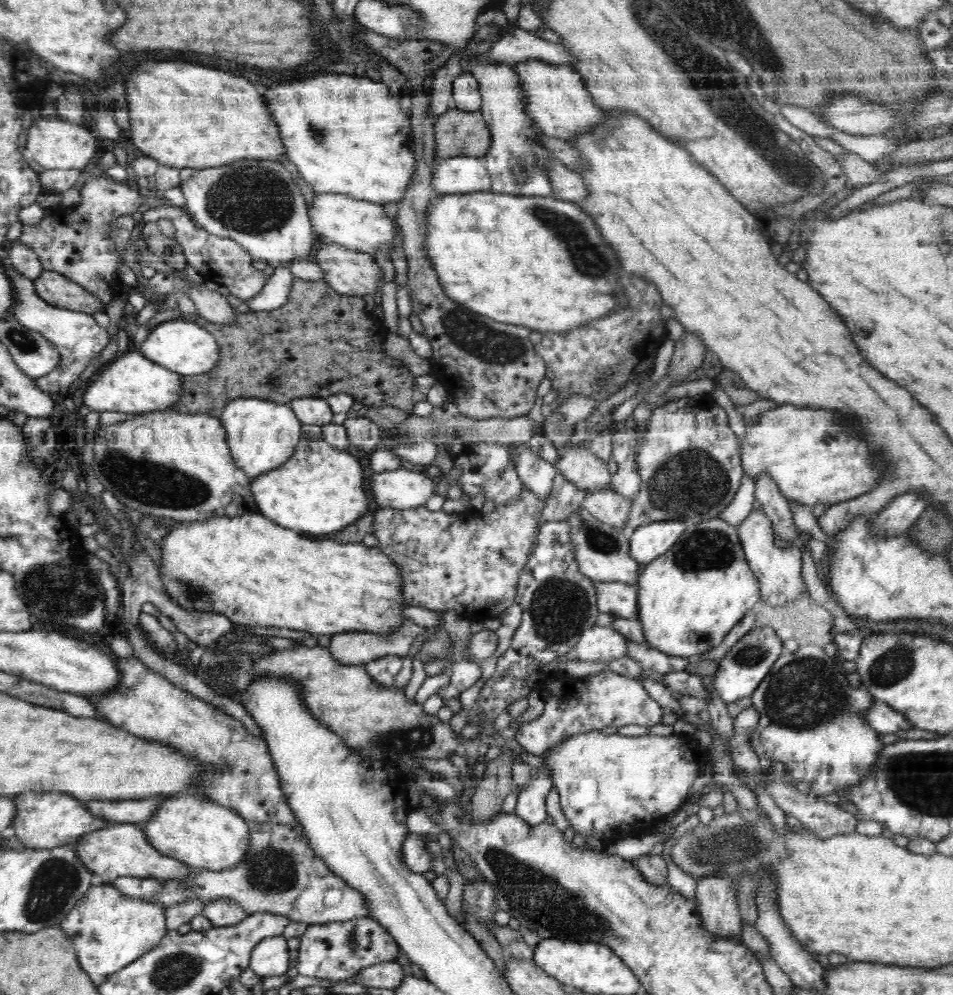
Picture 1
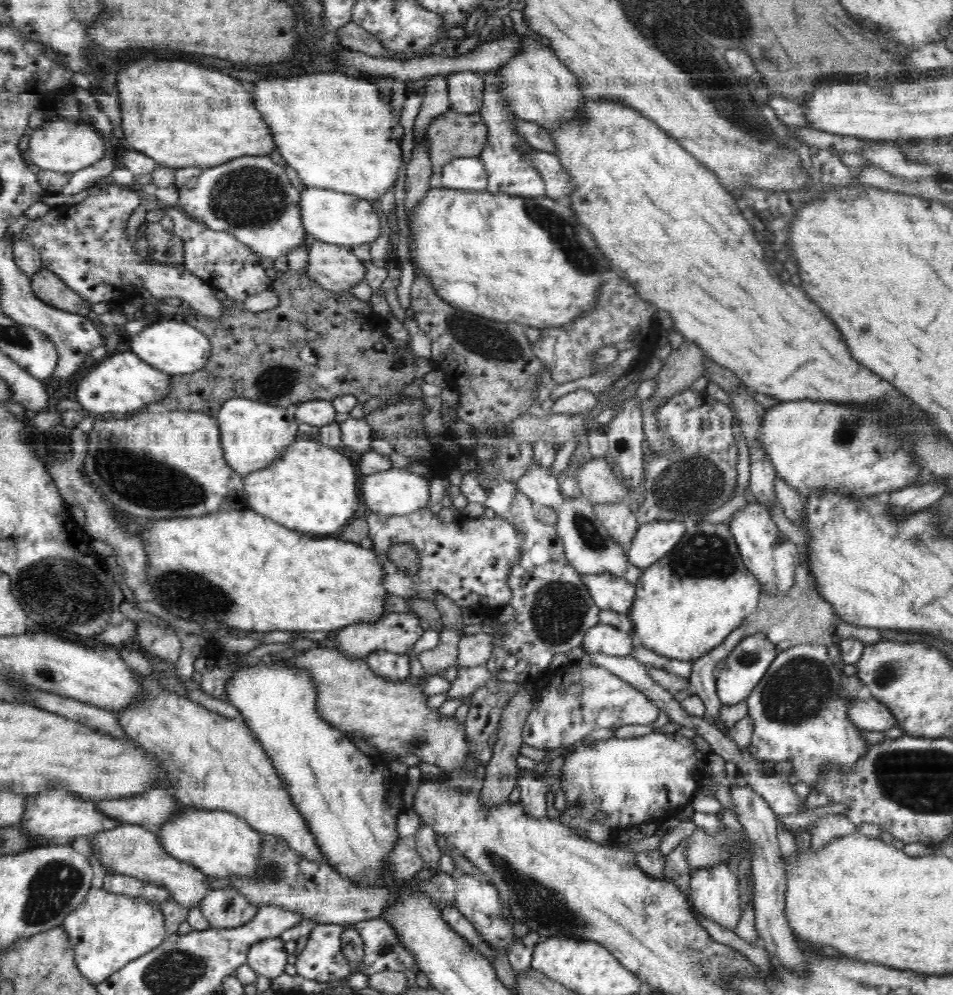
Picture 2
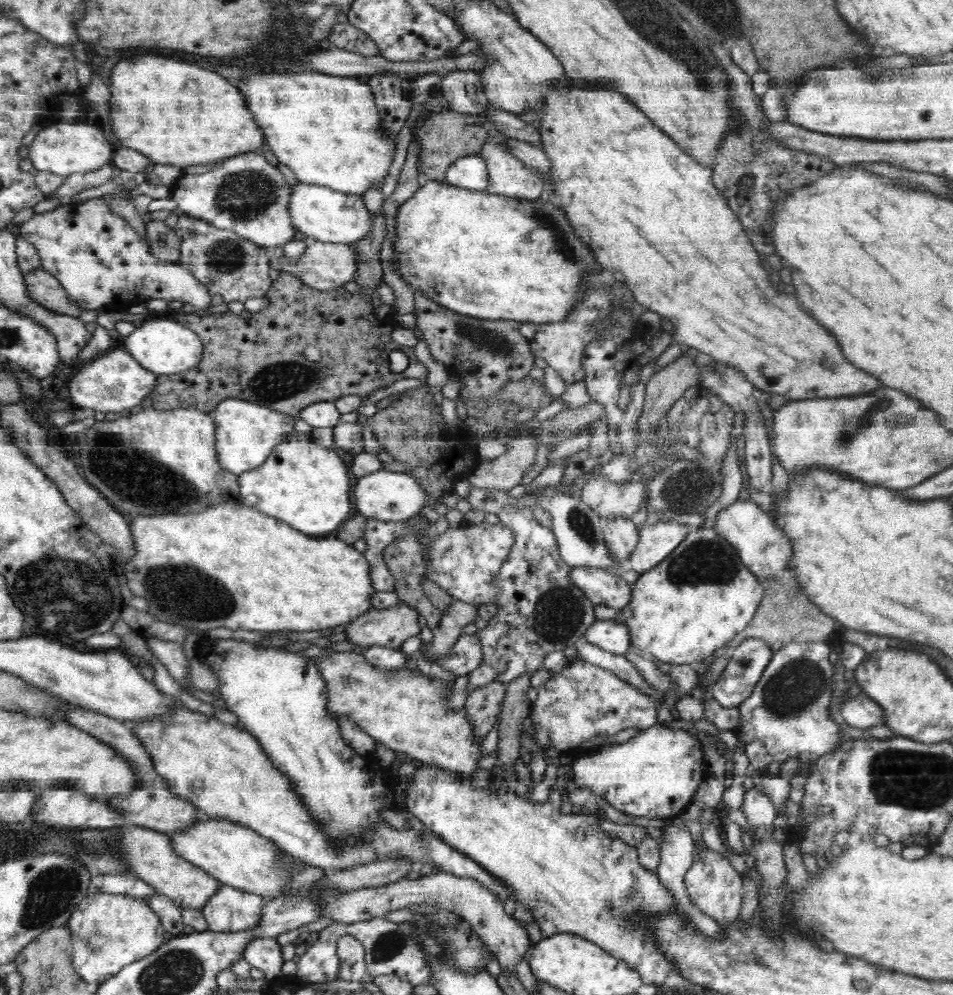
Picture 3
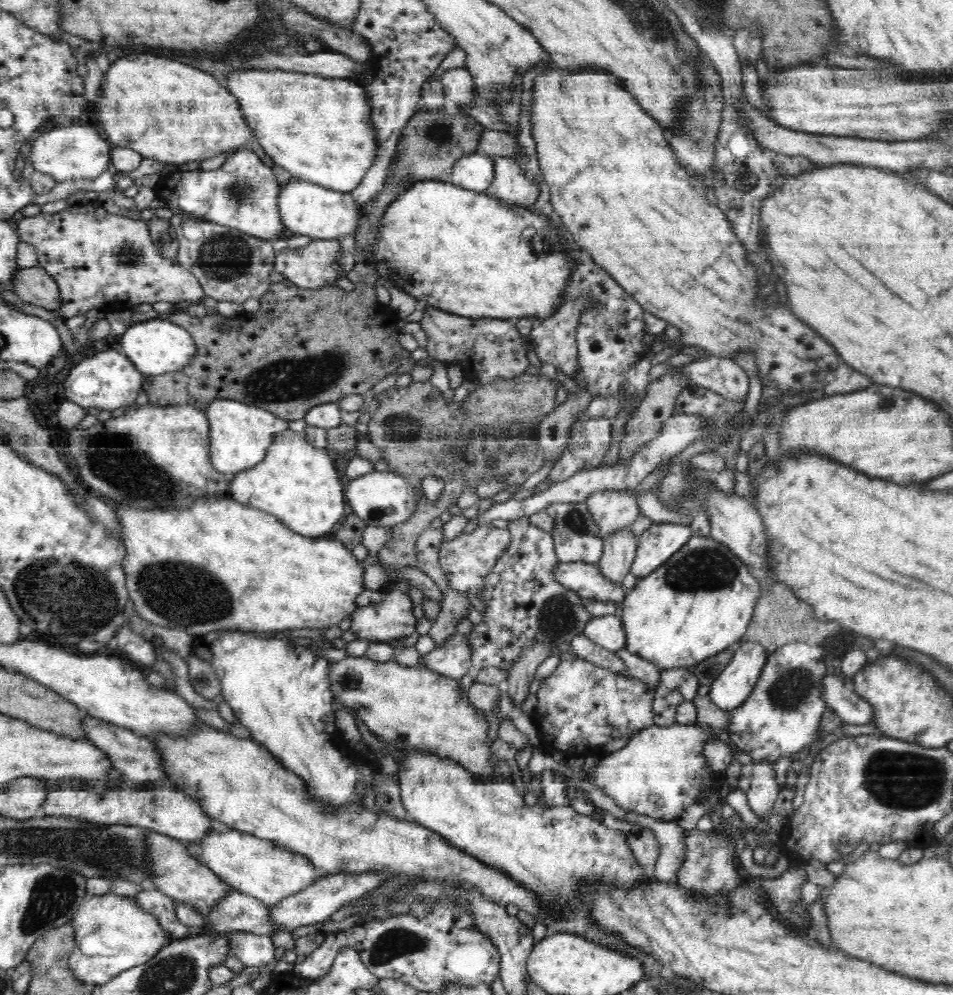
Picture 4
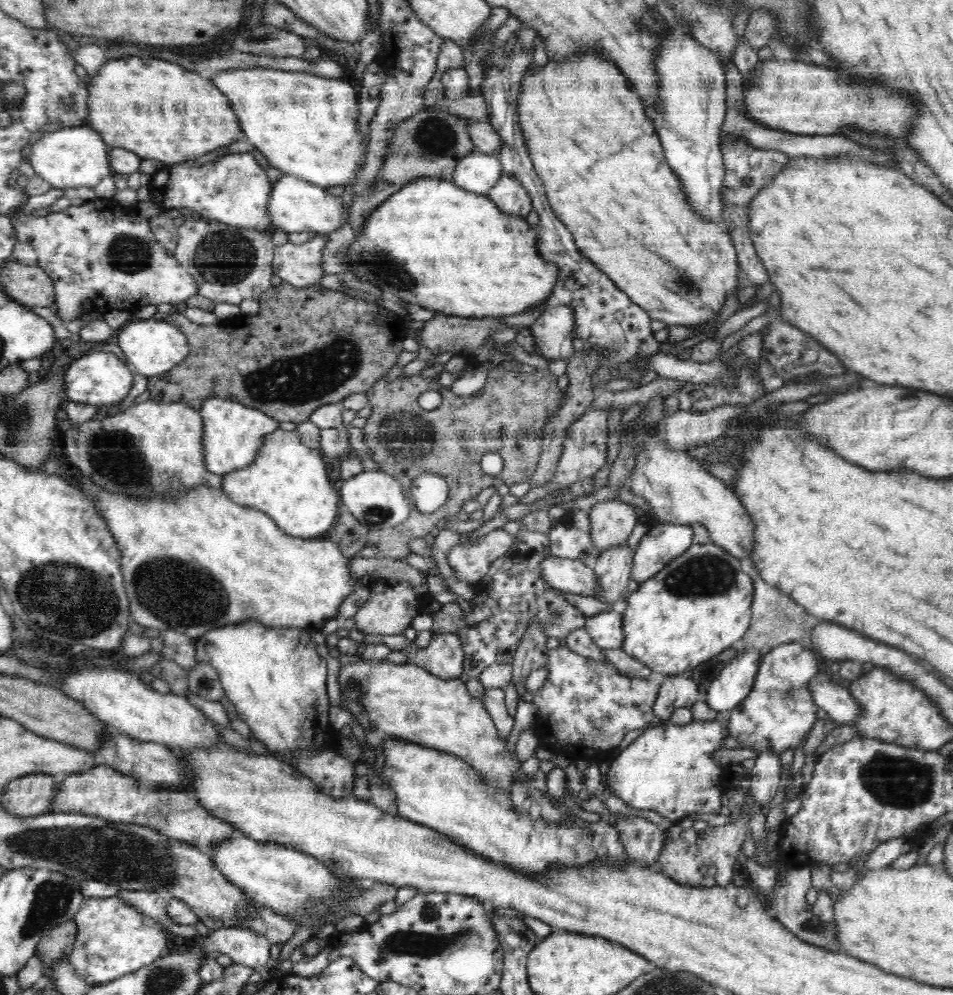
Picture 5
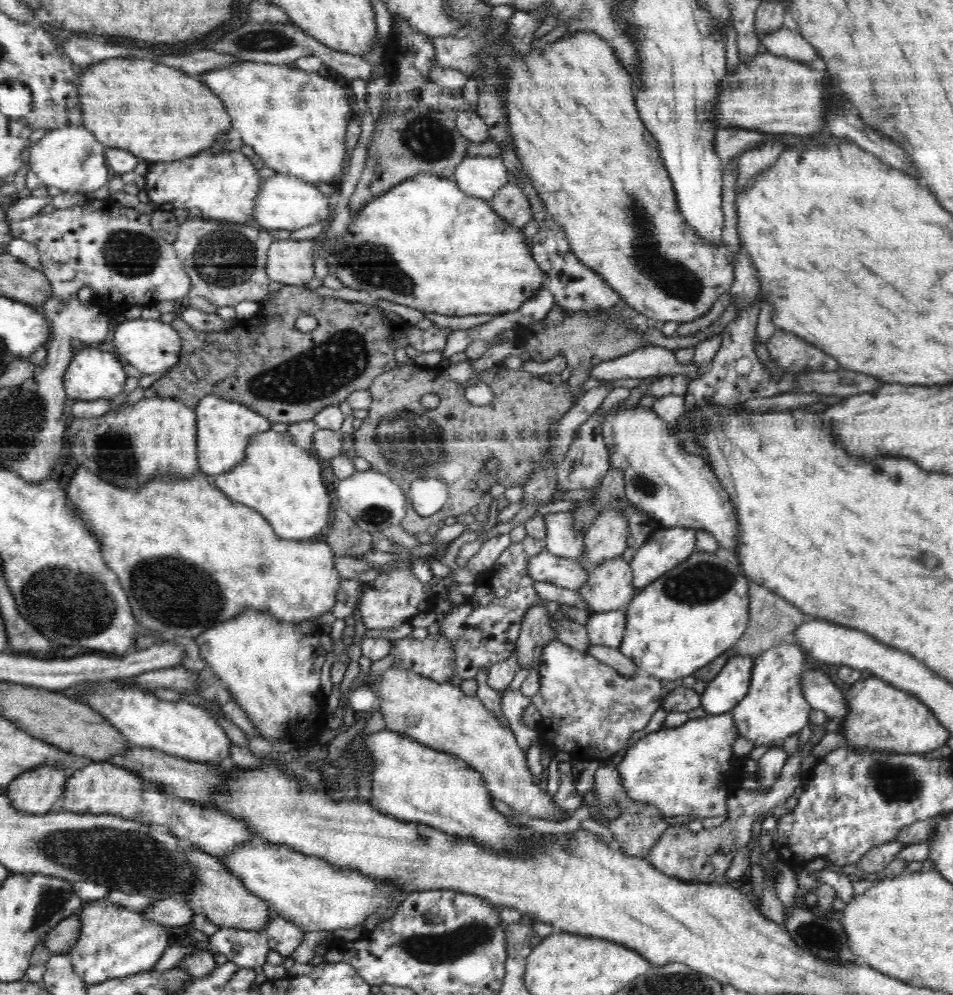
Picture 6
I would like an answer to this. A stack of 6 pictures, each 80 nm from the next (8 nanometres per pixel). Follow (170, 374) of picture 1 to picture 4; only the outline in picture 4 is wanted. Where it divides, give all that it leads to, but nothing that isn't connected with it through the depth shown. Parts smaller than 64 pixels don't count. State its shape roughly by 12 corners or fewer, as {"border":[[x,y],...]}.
{"border":[[119,348],[85,358],[66,398],[85,409],[134,404],[142,374]]}

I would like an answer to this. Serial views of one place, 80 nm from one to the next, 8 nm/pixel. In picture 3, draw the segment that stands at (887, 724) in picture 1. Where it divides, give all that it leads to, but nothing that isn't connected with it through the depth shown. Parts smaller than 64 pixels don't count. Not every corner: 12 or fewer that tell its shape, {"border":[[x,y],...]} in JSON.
{"border":[[862,692],[841,705],[856,728],[885,724],[882,707]]}

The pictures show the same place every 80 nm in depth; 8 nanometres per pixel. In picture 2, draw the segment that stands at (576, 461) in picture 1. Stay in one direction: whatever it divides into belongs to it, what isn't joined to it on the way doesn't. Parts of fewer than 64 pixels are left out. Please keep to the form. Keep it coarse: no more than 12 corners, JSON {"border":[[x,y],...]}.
{"border":[[607,456],[578,470],[582,500],[593,505],[629,500]]}

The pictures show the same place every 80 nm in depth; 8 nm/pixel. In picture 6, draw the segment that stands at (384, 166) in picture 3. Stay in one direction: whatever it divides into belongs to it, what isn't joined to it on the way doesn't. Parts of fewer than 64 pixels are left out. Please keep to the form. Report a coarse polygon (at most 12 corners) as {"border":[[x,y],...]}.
{"border":[[244,61],[204,74],[243,144],[305,182],[342,176],[351,88]]}

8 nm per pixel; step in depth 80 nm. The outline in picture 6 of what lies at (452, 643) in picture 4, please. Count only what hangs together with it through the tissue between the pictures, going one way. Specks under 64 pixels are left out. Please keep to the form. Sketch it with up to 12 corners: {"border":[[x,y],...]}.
{"border":[[441,632],[391,640],[393,666],[436,682],[456,674]]}

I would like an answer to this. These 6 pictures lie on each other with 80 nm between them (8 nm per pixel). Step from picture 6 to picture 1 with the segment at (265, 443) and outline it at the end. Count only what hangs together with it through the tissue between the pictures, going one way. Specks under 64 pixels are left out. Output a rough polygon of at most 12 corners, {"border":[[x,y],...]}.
{"border":[[302,438],[253,477],[259,512],[334,534],[368,512],[354,455]]}

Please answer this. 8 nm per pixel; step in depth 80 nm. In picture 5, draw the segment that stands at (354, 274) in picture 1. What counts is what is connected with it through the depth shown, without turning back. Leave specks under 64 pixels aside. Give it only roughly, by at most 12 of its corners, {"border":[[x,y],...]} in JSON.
{"border":[[328,237],[274,247],[273,274],[298,288],[322,278]]}

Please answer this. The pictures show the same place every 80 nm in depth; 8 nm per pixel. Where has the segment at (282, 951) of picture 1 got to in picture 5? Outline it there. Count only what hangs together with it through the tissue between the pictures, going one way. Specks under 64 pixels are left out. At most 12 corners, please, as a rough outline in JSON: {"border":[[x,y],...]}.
{"border":[[222,927],[199,944],[208,954],[259,969],[270,941],[254,930]]}

